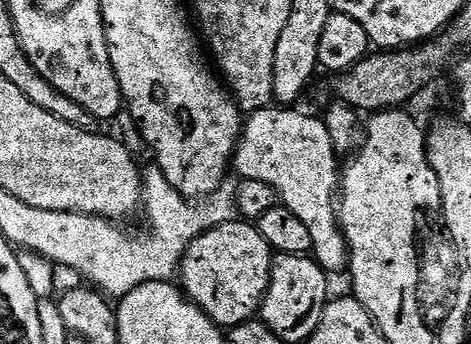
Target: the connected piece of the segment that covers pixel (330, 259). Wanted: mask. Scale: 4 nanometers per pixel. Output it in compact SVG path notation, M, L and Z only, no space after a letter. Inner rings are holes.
M267 108L255 110L245 119L238 144L234 148L232 170L242 180L260 180L274 189L277 201L292 212L292 216L312 232L312 257L323 270L345 271L348 266L346 238L338 225L336 195L340 190L340 158L339 151L334 149L332 136L328 136L328 128L321 117L313 118L310 114L301 114L298 108Z

